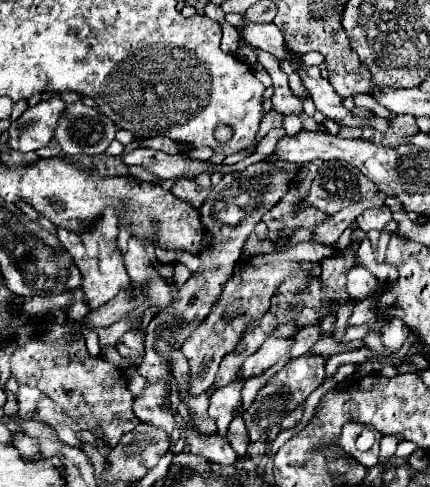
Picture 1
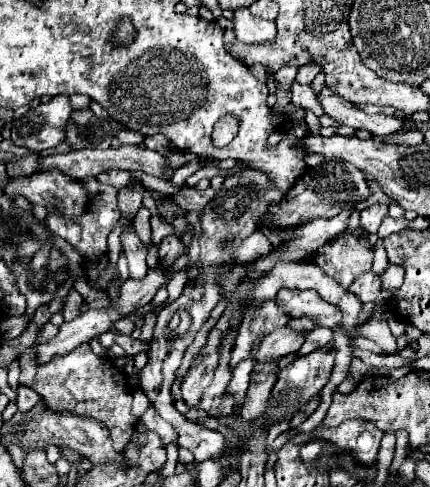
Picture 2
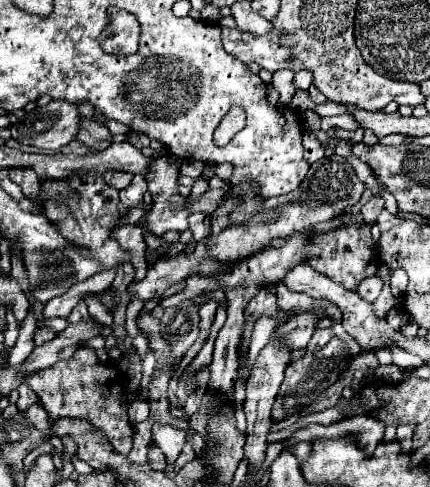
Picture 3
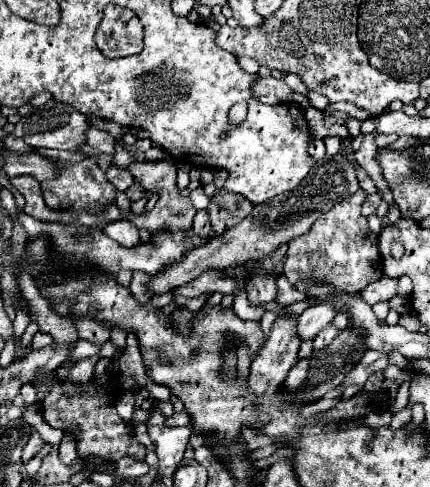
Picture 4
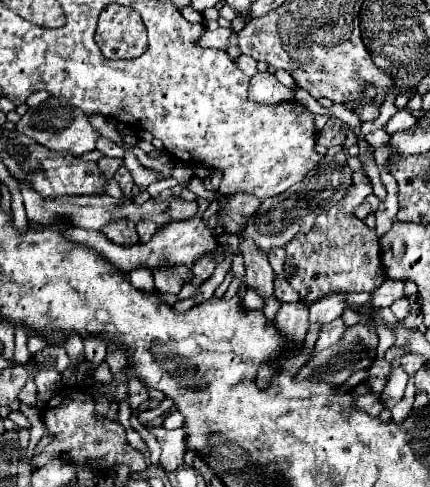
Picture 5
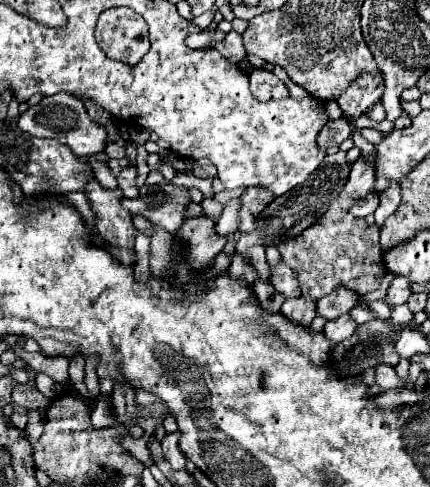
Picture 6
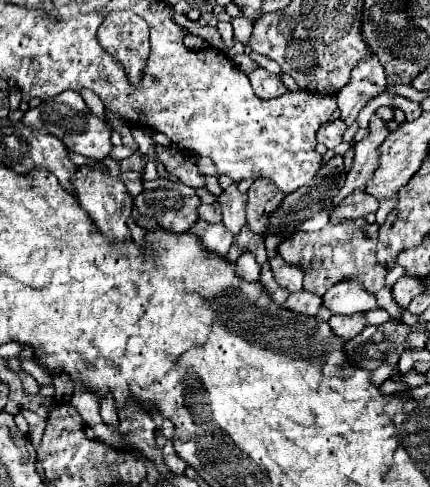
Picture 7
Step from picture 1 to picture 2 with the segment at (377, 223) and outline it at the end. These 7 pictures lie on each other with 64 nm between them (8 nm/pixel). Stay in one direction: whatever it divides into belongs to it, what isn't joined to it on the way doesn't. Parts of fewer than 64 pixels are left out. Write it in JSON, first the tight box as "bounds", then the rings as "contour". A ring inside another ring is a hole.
{"bounds":[360,204,388,232],"contour":[[[372,204],[368,208],[364,208],[360,212],[360,224],[364,230],[374,232],[374,226],[382,222],[382,218],[388,214],[388,206],[386,204]]]}

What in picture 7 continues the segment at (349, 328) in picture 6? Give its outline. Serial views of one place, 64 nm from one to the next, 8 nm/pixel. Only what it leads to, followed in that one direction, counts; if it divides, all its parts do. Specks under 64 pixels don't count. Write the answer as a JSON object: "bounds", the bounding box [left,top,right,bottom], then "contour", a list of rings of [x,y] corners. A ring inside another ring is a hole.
{"bounds":[330,312,368,340],"contour":[[[356,312],[356,314],[352,314],[352,316],[334,314],[334,316],[330,318],[330,326],[332,326],[332,330],[336,332],[336,336],[350,340],[350,338],[358,336],[368,324],[366,324],[364,314],[362,314],[362,312]]]}

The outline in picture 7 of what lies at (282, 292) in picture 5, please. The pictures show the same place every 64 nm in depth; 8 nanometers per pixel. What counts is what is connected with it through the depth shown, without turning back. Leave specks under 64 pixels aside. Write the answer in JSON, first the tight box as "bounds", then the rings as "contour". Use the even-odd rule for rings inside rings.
{"bounds":[270,254,304,292],"contour":[[[280,254],[276,258],[270,260],[270,266],[272,266],[272,272],[274,272],[274,278],[278,284],[286,286],[290,292],[298,292],[302,288],[302,278],[304,278],[304,270],[296,264],[290,264],[286,262]]]}

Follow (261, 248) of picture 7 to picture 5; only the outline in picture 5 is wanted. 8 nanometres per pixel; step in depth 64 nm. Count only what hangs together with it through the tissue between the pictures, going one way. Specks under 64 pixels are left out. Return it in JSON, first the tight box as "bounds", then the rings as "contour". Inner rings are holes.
{"bounds":[240,240,274,296],"contour":[[[244,240],[240,246],[240,254],[244,256],[244,266],[246,266],[246,284],[252,286],[260,296],[270,296],[272,294],[272,280],[274,280],[274,270],[268,264],[268,258],[262,250],[252,240]]]}

